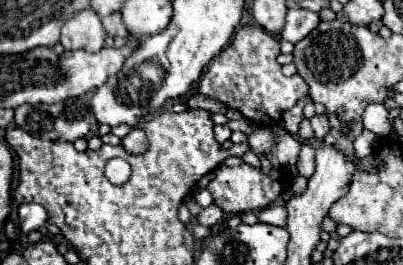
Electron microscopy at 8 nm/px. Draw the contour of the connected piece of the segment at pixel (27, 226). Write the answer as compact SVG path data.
M21 204L19 220L21 220L21 230L25 234L29 234L31 230L39 230L45 224L47 212L39 204Z

